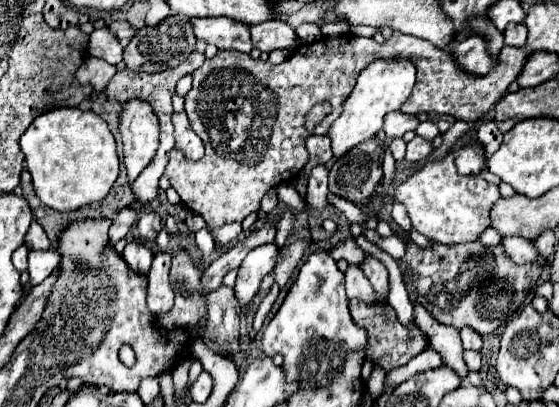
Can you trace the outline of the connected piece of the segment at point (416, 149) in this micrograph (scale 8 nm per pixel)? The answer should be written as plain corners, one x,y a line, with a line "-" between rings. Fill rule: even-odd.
416,136
412,142
408,142
408,150
406,150
406,156
404,158
406,158
406,162
420,162
430,152
432,152
432,142

